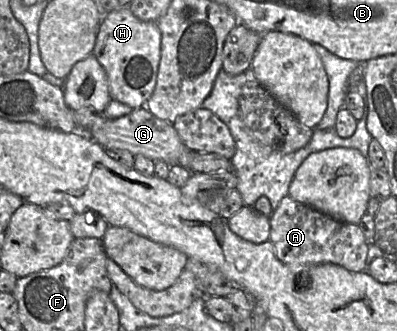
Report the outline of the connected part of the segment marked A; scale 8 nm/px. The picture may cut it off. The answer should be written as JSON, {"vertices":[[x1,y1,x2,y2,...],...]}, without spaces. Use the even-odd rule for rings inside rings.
{"vertices":[[289,195,285,196,276,210,270,216,270,238,275,248,277,258,286,264,298,276,298,282,307,285,305,274,302,272,312,264,332,263,352,272,362,272,368,255,368,241,358,224,347,223,335,219,311,206,295,201]]}

